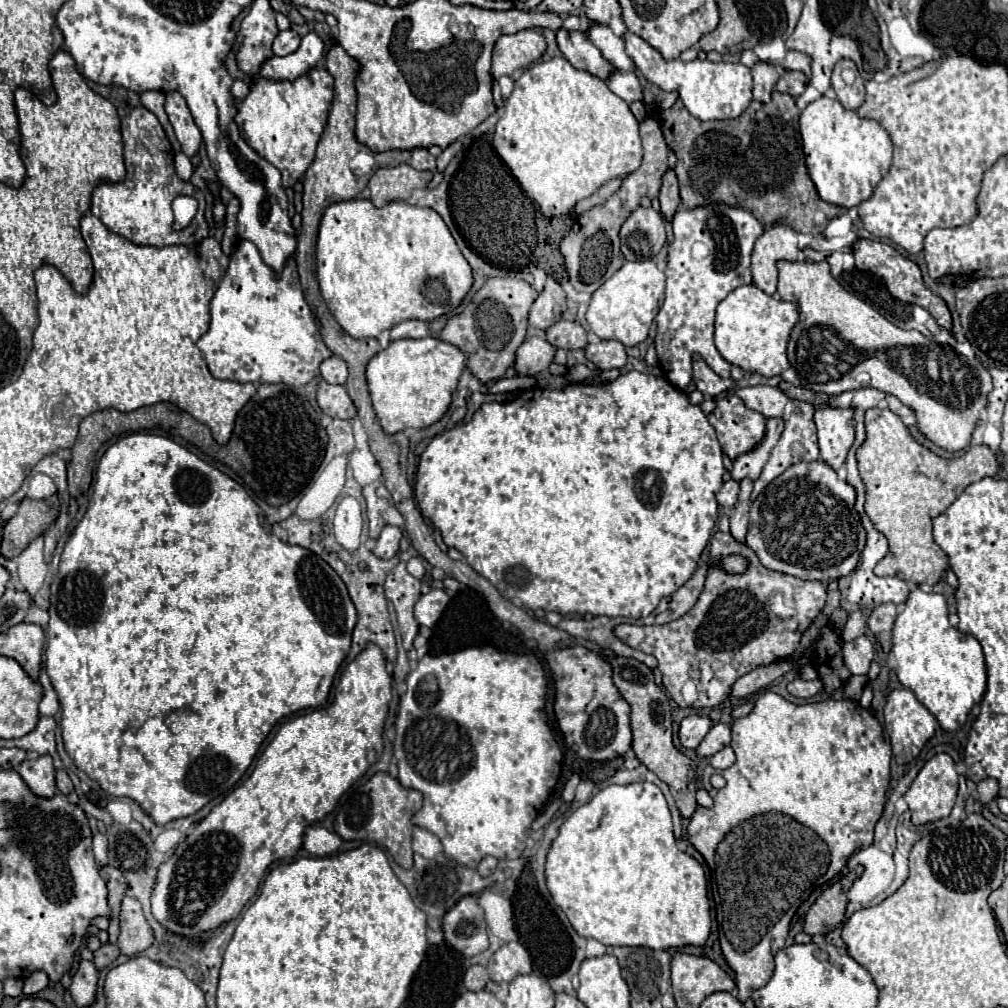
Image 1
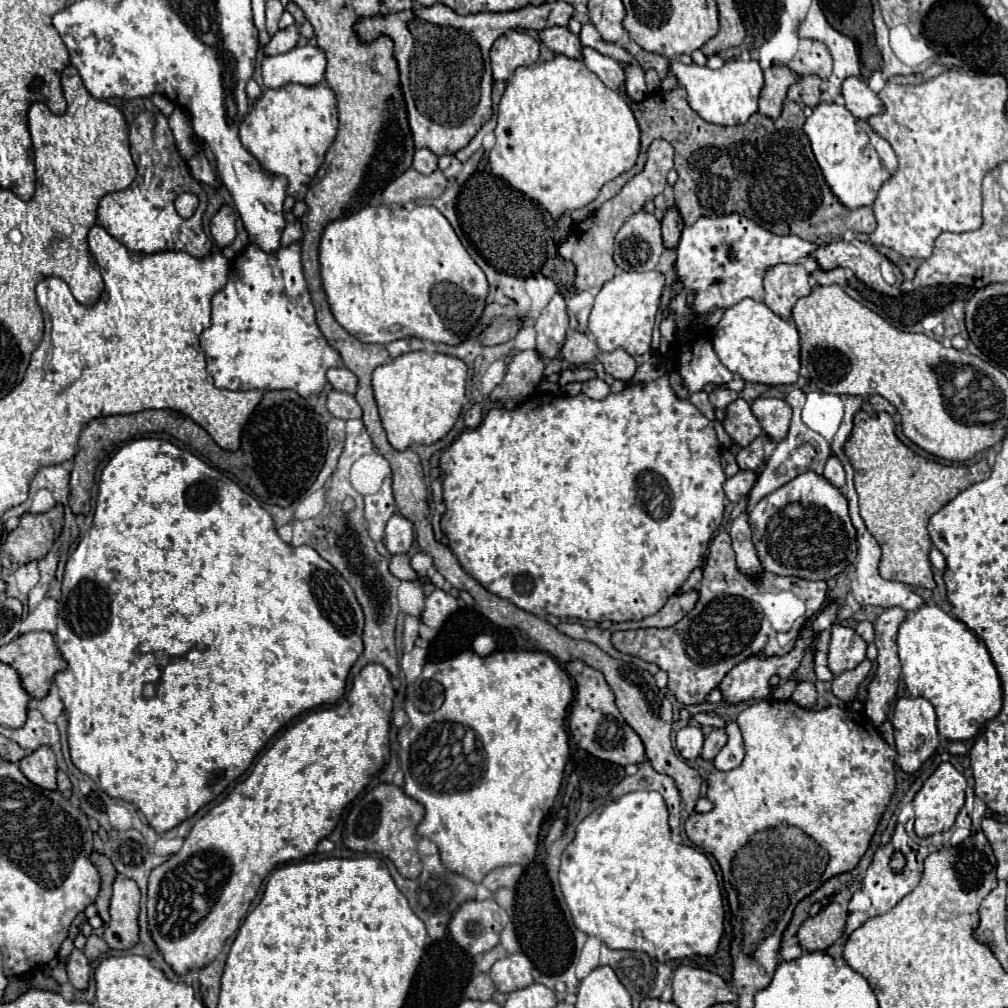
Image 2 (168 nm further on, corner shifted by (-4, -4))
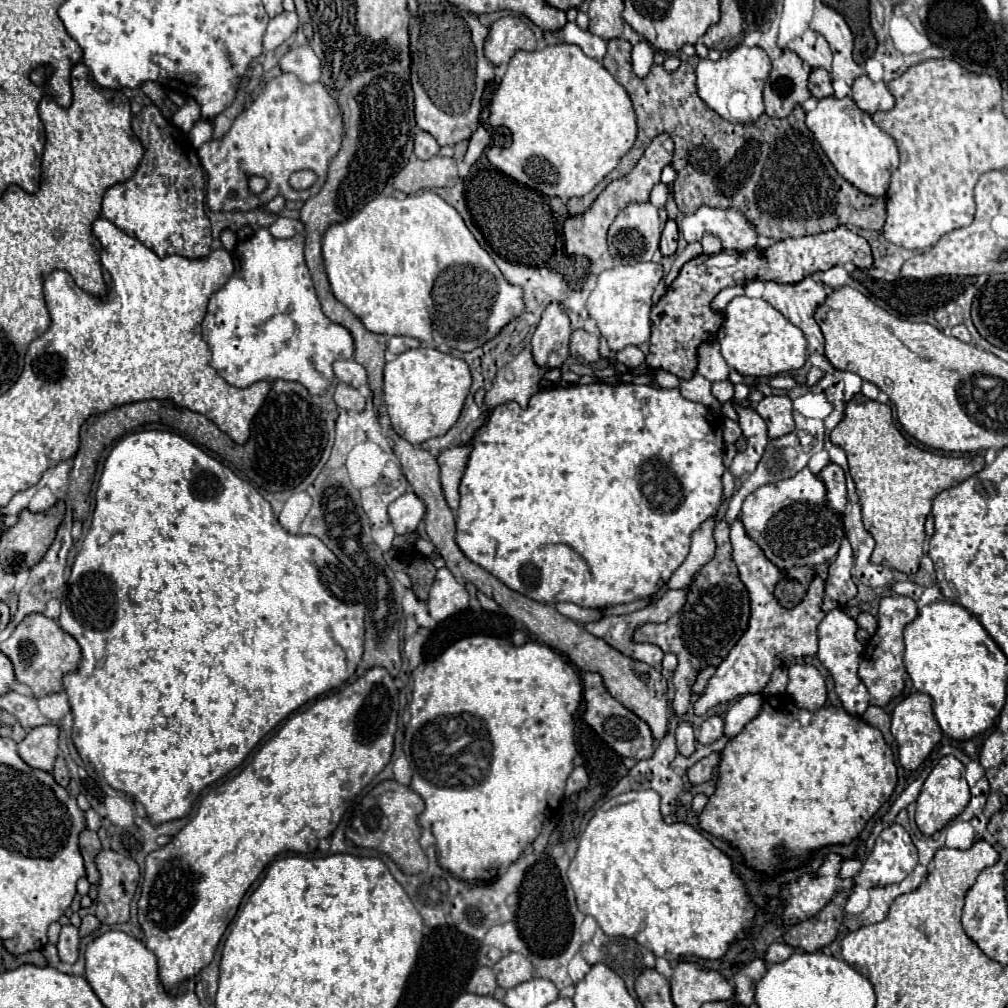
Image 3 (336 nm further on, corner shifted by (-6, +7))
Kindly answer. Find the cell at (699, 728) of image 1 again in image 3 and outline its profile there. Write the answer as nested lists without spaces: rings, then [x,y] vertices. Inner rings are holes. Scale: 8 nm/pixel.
[[[679,722],[677,730],[675,730],[675,738],[677,738],[677,750],[683,756],[691,756],[695,752],[697,746],[697,734],[693,724],[689,722]]]

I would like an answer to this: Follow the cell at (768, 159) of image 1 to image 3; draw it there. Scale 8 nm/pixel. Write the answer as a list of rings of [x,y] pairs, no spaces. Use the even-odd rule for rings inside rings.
[[[615,38],[607,42],[607,48],[609,52],[603,66],[629,92],[637,114],[639,136],[633,148],[621,158],[619,166],[611,170],[593,192],[569,200],[567,206],[571,216],[583,214],[609,182],[629,174],[649,146],[649,136],[667,132],[675,142],[673,166],[677,170],[677,180],[673,194],[683,214],[693,214],[703,204],[737,208],[745,212],[747,220],[757,226],[761,236],[773,240],[819,234],[839,224],[865,230],[879,230],[885,224],[885,198],[863,194],[835,172],[815,136],[805,126],[805,110],[801,106],[795,106],[787,118],[761,114],[757,122],[731,124],[697,96],[693,66],[689,62],[681,62],[673,74],[653,64],[647,78],[639,80],[631,70],[631,44]]]

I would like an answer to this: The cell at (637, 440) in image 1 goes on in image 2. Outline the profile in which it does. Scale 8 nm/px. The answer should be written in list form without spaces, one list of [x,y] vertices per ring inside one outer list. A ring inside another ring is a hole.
[[[667,375],[645,385],[629,385],[621,393],[611,393],[601,401],[589,399],[583,393],[575,397],[535,393],[519,409],[491,409],[479,427],[467,429],[451,447],[443,451],[441,469],[443,499],[447,507],[441,527],[447,533],[449,547],[457,555],[461,567],[493,595],[509,599],[523,611],[539,617],[555,615],[561,619],[619,623],[655,615],[665,601],[677,593],[689,573],[695,567],[701,567],[705,549],[713,533],[719,529],[725,511],[723,483],[727,477],[719,461],[719,441],[713,421],[699,413],[691,401],[677,399]]]

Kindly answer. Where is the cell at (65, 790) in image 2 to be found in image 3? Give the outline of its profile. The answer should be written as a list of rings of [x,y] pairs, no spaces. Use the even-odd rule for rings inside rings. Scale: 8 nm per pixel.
[[[61,756],[55,760],[53,778],[55,778],[55,780],[61,784],[61,786],[65,786],[65,788],[67,788],[67,784],[69,784],[69,770],[67,770],[67,766],[65,766],[65,760],[63,760]]]

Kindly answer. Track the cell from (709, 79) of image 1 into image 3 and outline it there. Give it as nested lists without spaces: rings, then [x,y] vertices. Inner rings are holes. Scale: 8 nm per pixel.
[[[737,46],[729,54],[721,56],[717,62],[709,58],[701,58],[695,66],[697,76],[697,94],[699,98],[715,110],[721,118],[737,124],[755,122],[763,114],[763,84],[771,72],[771,60],[763,48],[749,48],[749,46]]]

